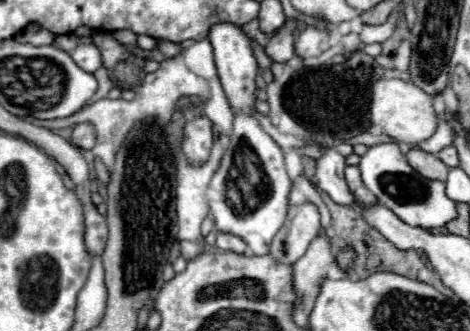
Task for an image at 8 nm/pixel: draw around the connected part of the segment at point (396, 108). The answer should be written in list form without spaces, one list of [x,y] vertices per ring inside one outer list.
[[[382,78],[372,86],[370,120],[378,130],[388,134],[396,142],[406,142],[406,144],[414,146],[414,144],[428,140],[436,132],[440,116],[434,110],[434,100],[430,98],[430,94],[426,94],[412,82],[404,82],[404,80],[396,80],[396,78],[392,78],[392,80]]]

